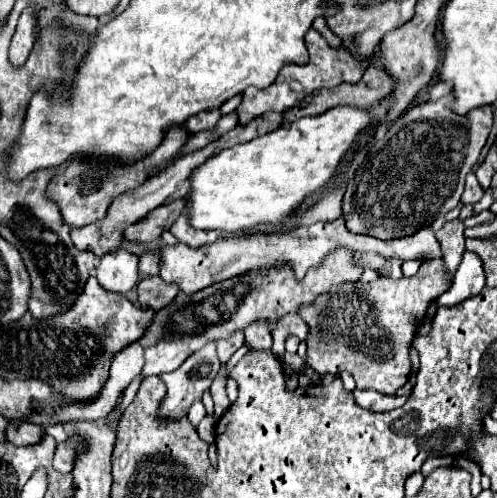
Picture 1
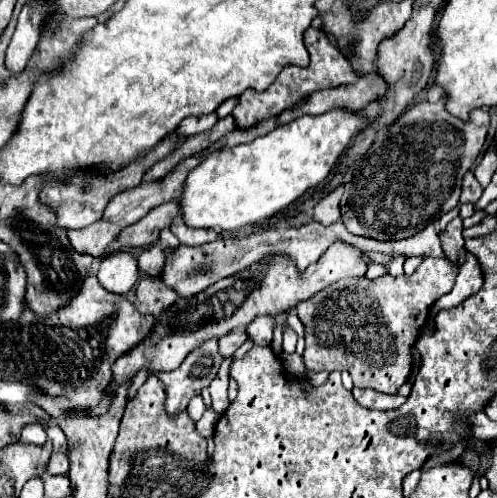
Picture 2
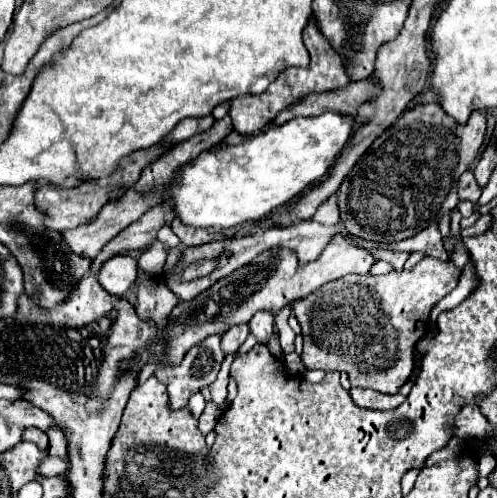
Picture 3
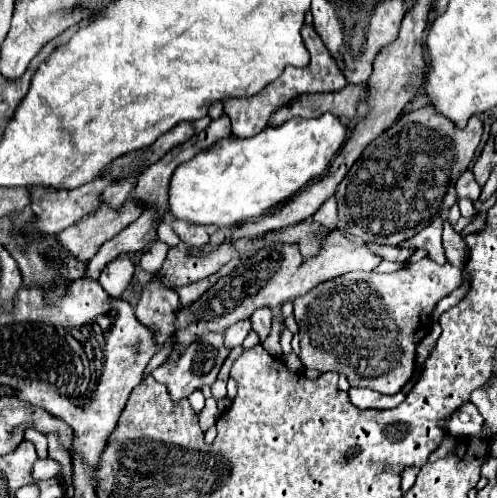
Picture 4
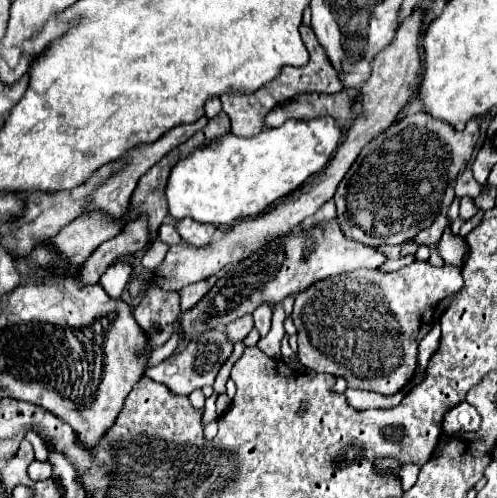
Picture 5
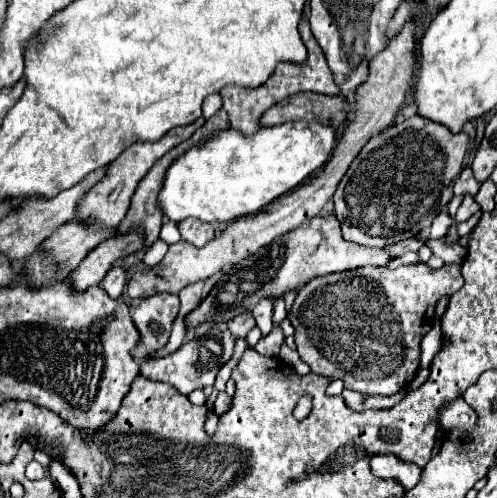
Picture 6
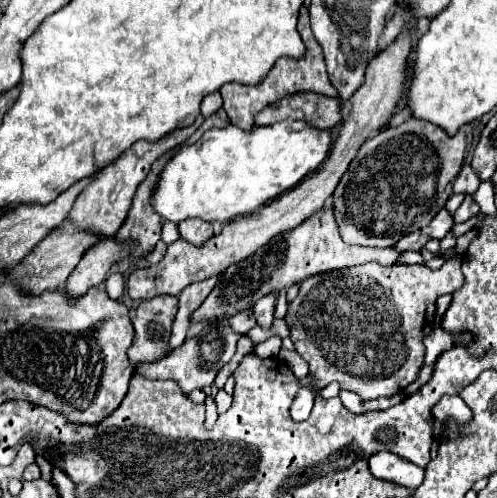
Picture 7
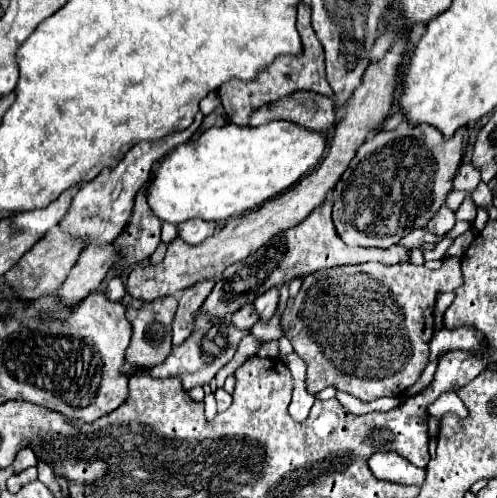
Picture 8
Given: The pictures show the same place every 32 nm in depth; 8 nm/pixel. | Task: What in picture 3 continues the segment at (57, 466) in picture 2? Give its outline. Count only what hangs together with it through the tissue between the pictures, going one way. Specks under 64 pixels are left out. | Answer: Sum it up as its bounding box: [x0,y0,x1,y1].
[40,456,68,476]

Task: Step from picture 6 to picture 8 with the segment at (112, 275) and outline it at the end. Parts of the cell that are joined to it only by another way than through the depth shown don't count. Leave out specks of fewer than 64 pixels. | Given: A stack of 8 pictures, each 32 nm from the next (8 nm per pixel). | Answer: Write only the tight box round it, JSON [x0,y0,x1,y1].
[106,276,126,302]

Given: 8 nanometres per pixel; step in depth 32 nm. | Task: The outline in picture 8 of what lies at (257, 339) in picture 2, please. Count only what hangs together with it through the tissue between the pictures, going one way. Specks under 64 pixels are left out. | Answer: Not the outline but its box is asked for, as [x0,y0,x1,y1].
[254,290,278,322]

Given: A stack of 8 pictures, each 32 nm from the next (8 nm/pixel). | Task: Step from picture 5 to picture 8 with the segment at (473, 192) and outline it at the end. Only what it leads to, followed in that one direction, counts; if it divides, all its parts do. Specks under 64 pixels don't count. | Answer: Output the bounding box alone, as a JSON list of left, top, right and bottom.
[454,164,480,192]

